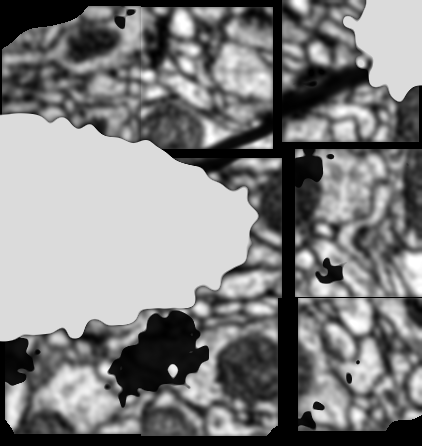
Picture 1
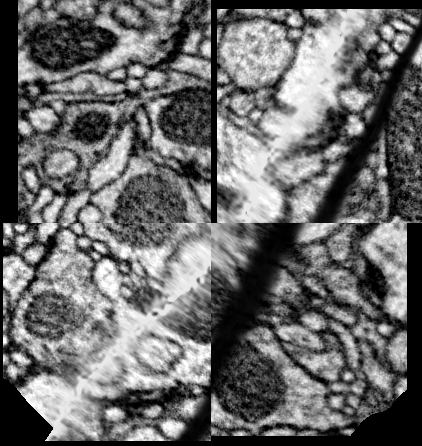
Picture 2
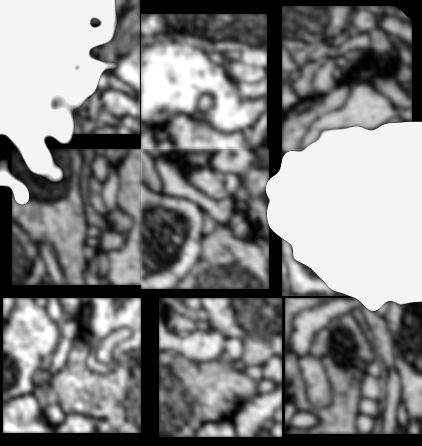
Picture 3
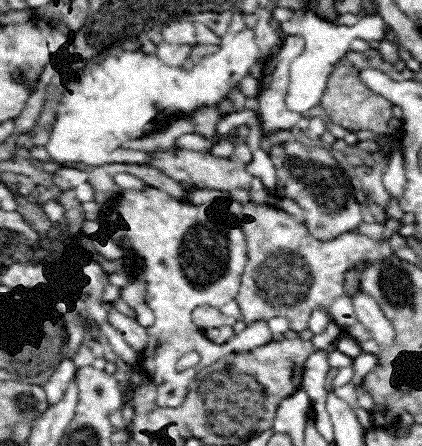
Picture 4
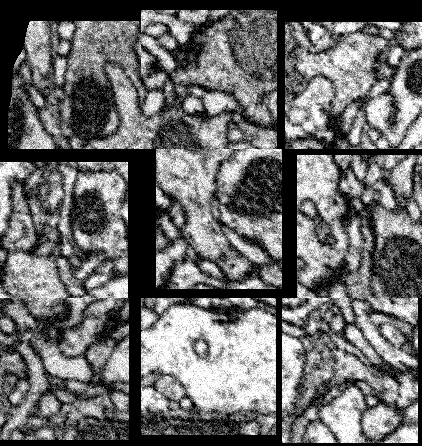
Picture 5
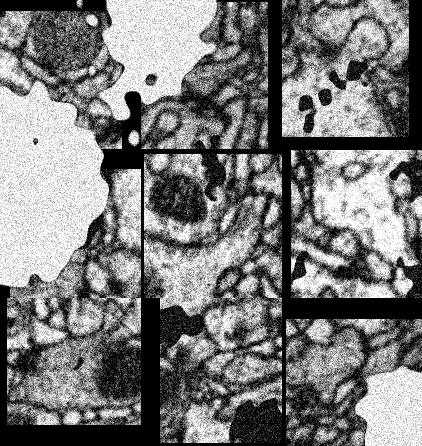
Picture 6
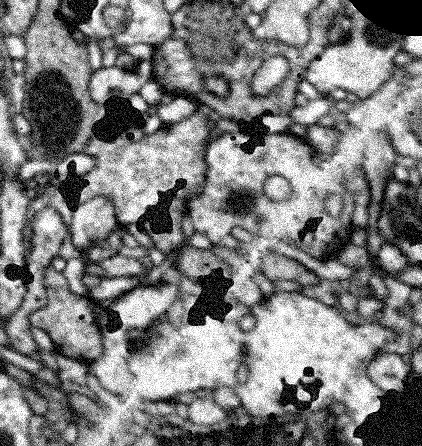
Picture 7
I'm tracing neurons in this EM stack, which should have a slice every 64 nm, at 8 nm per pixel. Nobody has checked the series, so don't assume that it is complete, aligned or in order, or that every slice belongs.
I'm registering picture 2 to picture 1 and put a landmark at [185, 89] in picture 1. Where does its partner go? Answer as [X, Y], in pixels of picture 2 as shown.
[205, 71]

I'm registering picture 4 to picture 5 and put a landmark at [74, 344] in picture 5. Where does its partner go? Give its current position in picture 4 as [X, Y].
[294, 50]

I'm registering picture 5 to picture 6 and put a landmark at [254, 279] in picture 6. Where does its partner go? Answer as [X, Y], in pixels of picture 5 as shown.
[167, 238]

